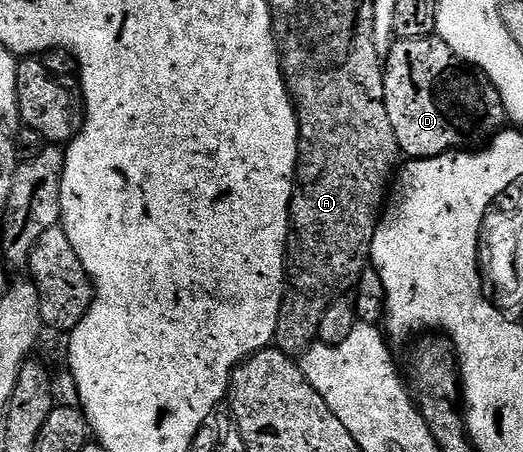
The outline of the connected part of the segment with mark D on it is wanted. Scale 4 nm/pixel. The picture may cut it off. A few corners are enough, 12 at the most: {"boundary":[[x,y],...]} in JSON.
{"boundary":[[437,34],[395,39],[382,77],[403,157],[489,141],[500,90]]}

